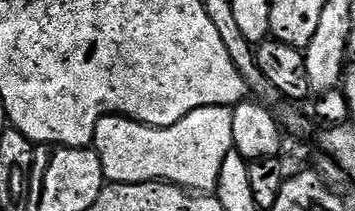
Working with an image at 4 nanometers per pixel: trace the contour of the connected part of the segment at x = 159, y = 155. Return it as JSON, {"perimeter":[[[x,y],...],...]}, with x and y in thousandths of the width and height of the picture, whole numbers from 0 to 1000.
{"perimeter":[[[648,507],[544,521],[473,607],[434,607],[358,550],[299,550],[273,578],[262,697],[285,749],[301,872],[394,872],[459,853],[552,919],[603,915],[634,730],[656,716],[656,540]]]}

